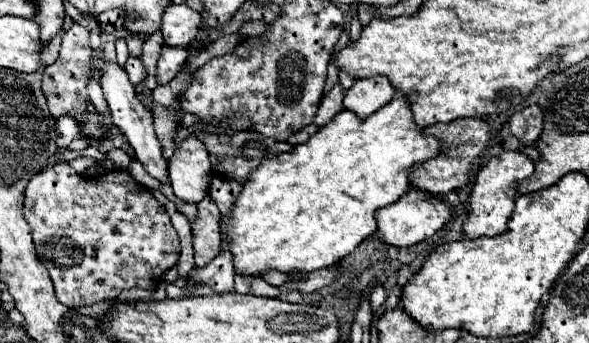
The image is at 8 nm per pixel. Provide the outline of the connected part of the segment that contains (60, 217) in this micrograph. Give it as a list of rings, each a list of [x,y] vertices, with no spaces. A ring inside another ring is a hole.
[[[56,161],[30,179],[24,193],[24,219],[28,221],[40,261],[46,265],[60,303],[78,309],[100,301],[114,301],[124,289],[150,289],[162,273],[178,265],[180,241],[170,223],[166,207],[152,193],[136,183],[128,171],[112,169],[94,177],[72,171],[68,161]]]

